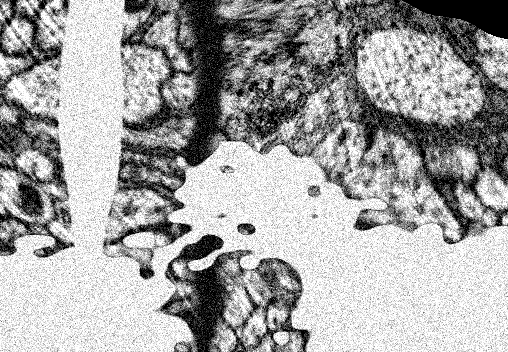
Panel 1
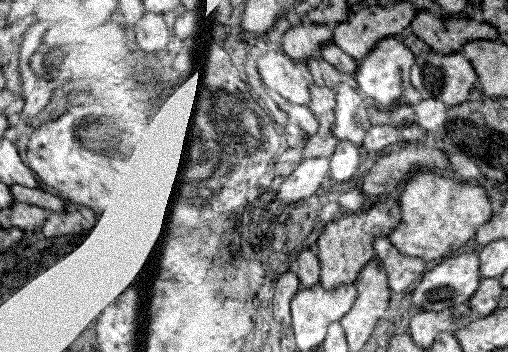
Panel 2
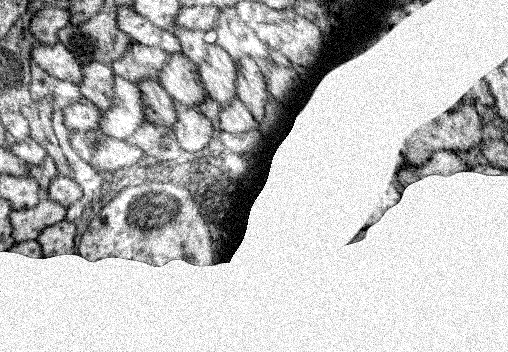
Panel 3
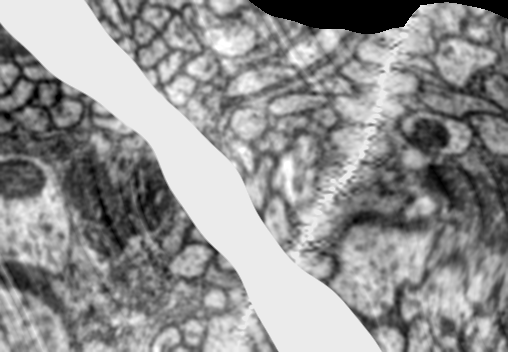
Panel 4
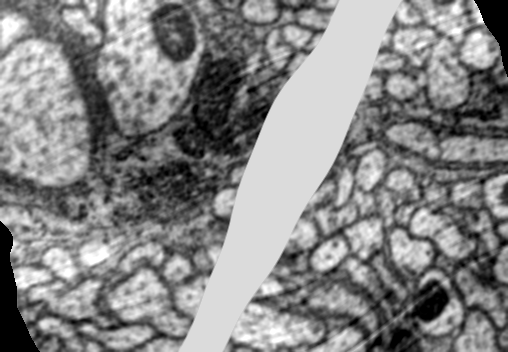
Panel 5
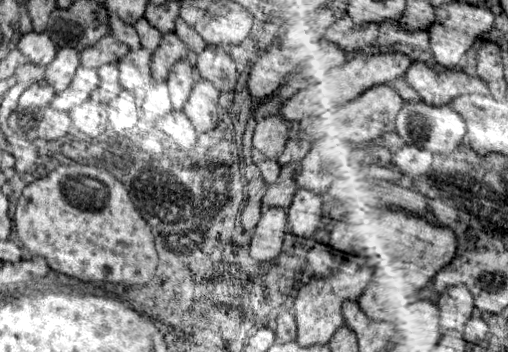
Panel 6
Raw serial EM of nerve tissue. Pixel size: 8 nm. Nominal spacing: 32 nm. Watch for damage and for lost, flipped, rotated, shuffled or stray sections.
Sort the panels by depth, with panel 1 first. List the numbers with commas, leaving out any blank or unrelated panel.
1, 6, 2, 4, 3, 5

